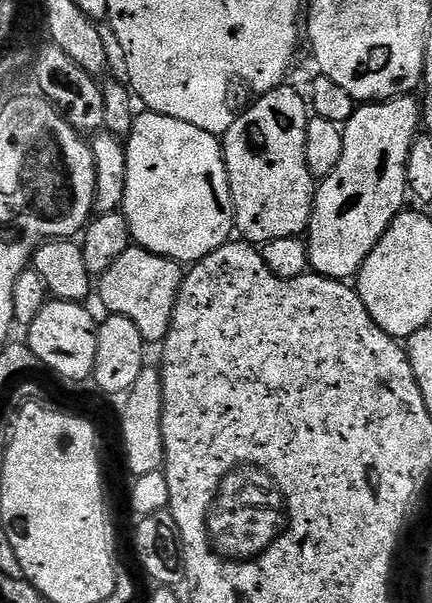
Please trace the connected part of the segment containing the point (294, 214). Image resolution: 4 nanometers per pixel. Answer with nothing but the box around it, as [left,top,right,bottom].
[221,83,316,247]

